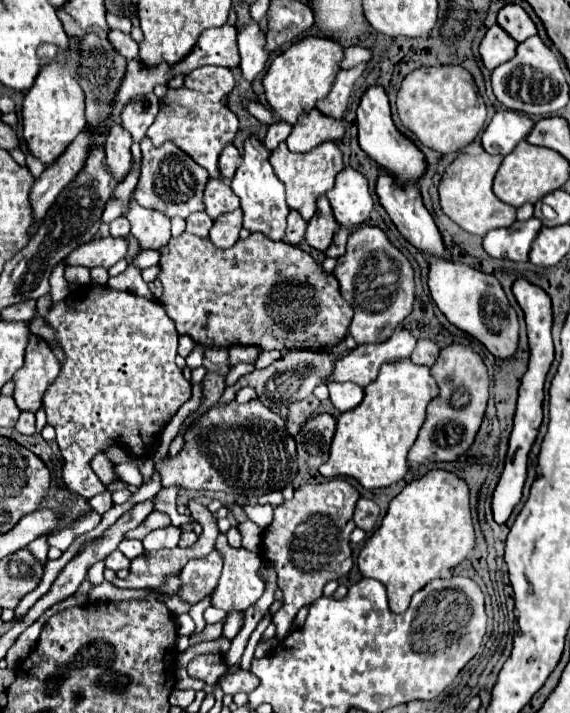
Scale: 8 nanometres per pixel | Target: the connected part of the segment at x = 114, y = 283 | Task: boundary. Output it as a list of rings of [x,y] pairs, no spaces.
[[[128,268],[124,270],[120,276],[116,278],[110,278],[108,280],[108,286],[110,288],[116,288],[116,290],[124,290],[124,292],[134,292],[138,296],[154,296],[150,290],[148,290],[148,284],[142,280],[140,276],[140,270],[136,268]]]

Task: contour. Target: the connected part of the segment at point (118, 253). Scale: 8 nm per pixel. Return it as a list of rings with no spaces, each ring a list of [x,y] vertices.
[[[94,238],[90,244],[82,244],[80,248],[76,248],[68,258],[66,264],[74,264],[74,266],[86,266],[86,268],[94,268],[94,266],[102,266],[102,268],[110,268],[114,266],[118,260],[122,260],[128,252],[128,240],[126,238]]]

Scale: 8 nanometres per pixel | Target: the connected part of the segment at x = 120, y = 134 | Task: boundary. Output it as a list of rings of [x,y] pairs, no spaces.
[[[114,124],[108,132],[106,138],[106,164],[112,170],[112,176],[120,182],[126,178],[130,170],[130,146],[132,146],[132,136],[122,128],[122,124]]]

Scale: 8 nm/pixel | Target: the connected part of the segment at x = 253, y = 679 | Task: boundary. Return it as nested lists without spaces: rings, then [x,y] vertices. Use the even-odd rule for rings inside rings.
[[[238,668],[234,674],[222,674],[220,676],[220,686],[222,686],[222,690],[224,690],[224,694],[236,694],[236,692],[252,692],[258,684],[260,684],[260,680],[258,680],[258,676],[254,676],[252,672],[248,672],[248,670],[242,670],[242,668]]]

